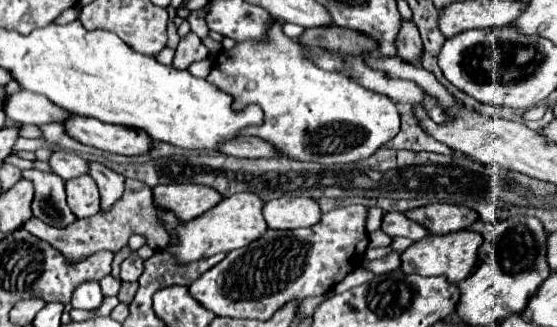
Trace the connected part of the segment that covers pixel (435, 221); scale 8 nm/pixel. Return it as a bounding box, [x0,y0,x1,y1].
[404,204,476,234]

